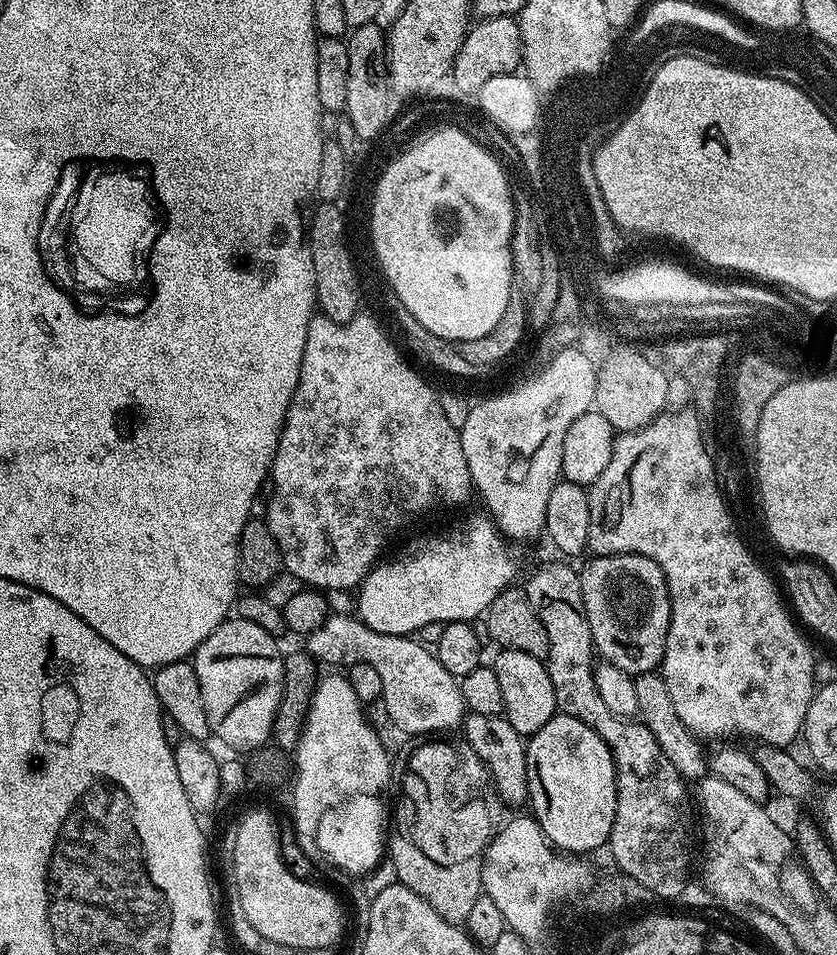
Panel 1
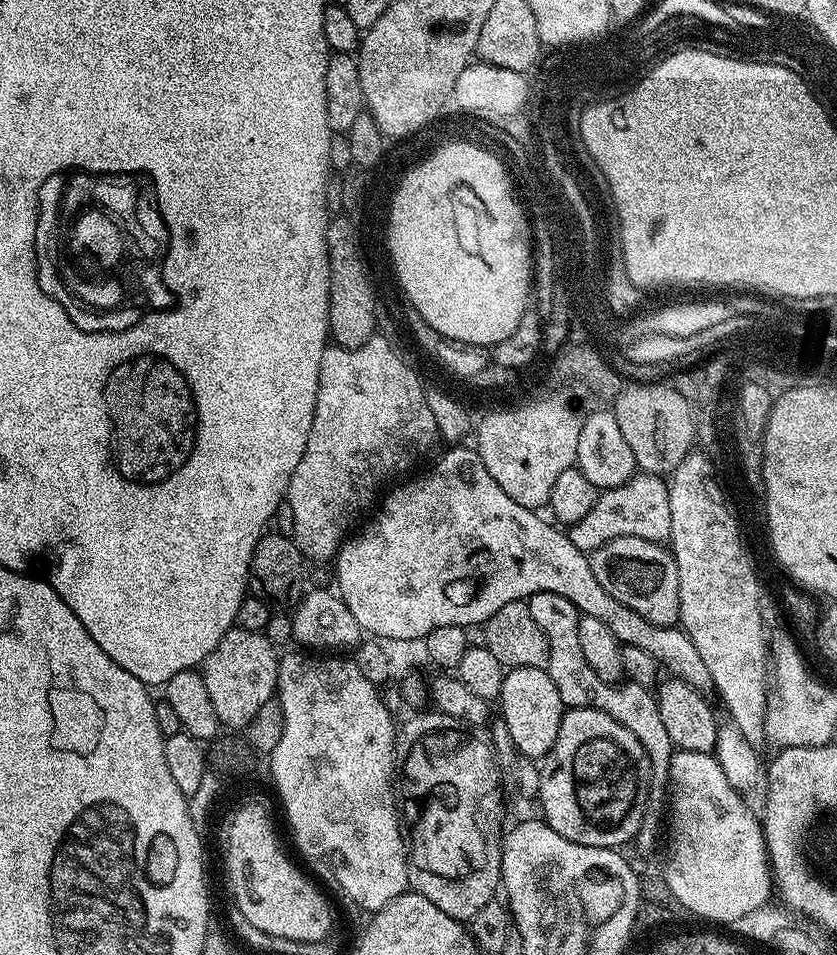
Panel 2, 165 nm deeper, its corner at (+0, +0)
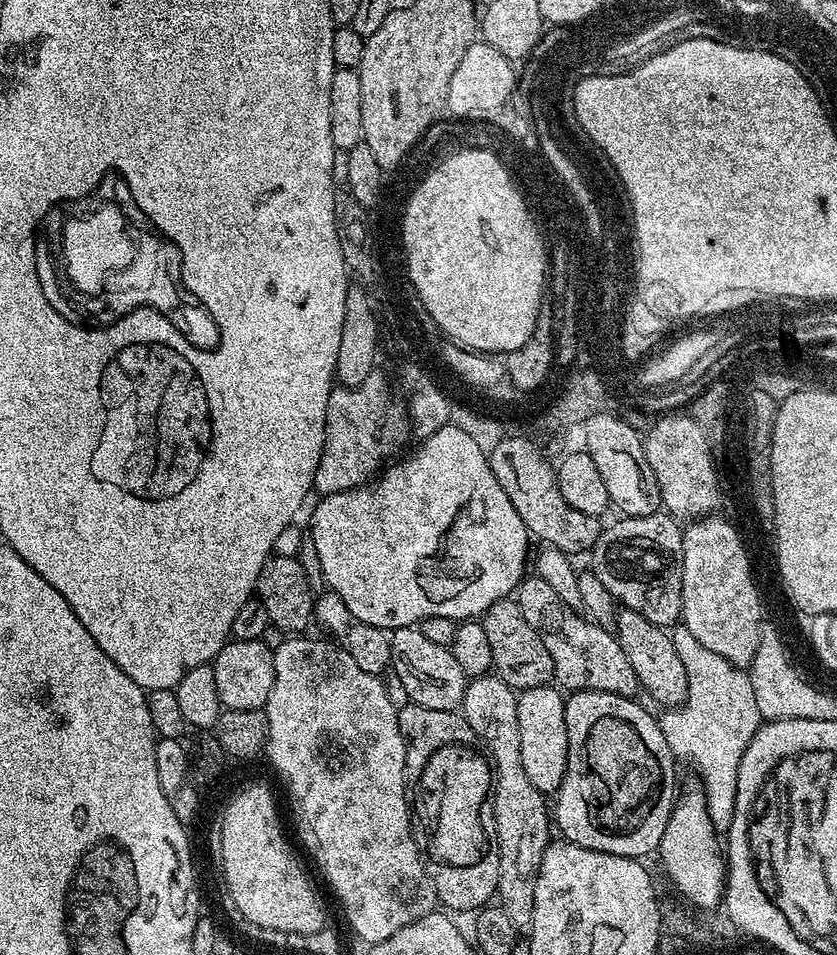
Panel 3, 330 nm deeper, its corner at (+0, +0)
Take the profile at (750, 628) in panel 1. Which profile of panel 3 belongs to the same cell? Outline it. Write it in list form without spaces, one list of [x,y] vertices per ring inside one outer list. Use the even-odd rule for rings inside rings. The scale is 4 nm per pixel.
[[[509,441],[501,444],[491,463],[494,478],[498,478],[498,486],[506,490],[506,498],[514,502],[514,510],[518,510],[518,518],[526,522],[529,533],[536,536],[545,545],[565,552],[569,557],[576,558],[579,552],[591,553],[592,547],[598,542],[602,524],[597,517],[582,514],[582,510],[574,510],[562,498],[558,486],[554,482],[554,468],[544,461],[544,456],[534,448],[533,441]]]

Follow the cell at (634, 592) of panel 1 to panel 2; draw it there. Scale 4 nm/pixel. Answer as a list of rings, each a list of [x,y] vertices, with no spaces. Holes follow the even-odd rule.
[[[619,536],[591,553],[594,578],[622,606],[638,610],[642,618],[658,626],[673,626],[680,618],[678,594],[678,566],[671,551],[664,544],[655,544],[646,538]]]

